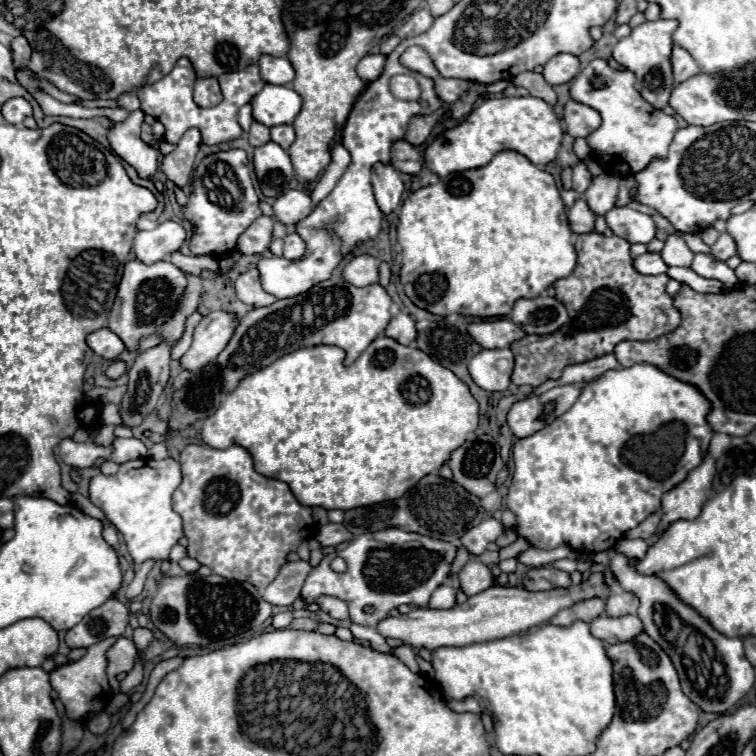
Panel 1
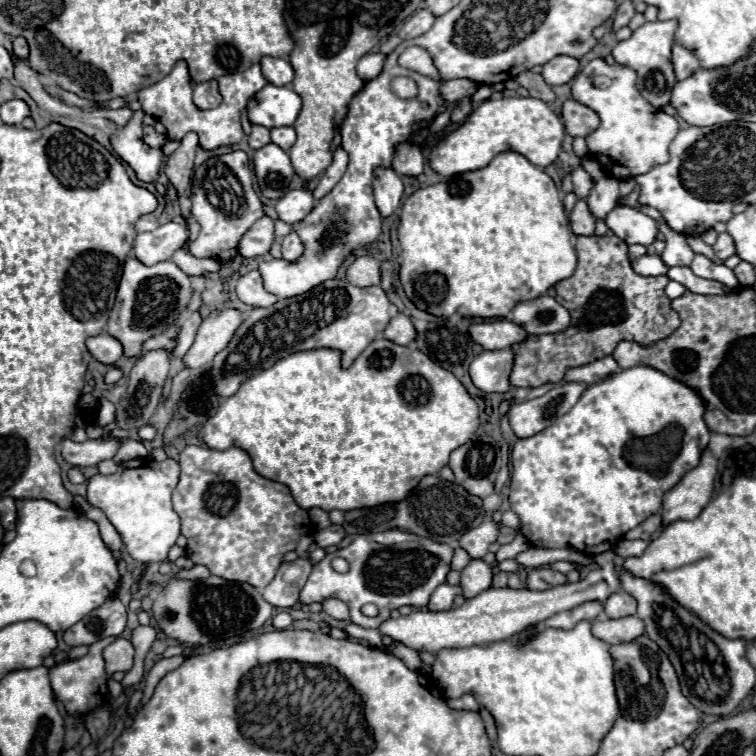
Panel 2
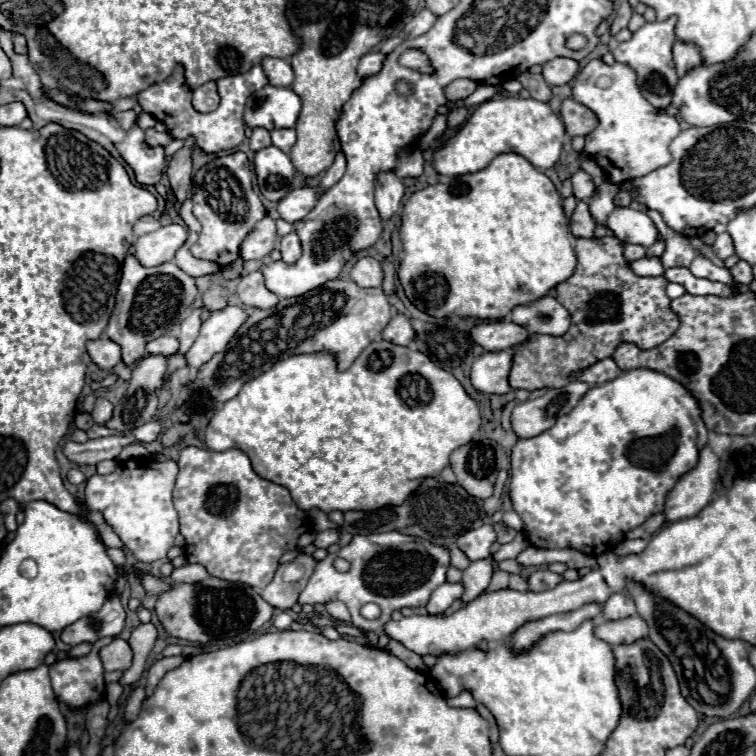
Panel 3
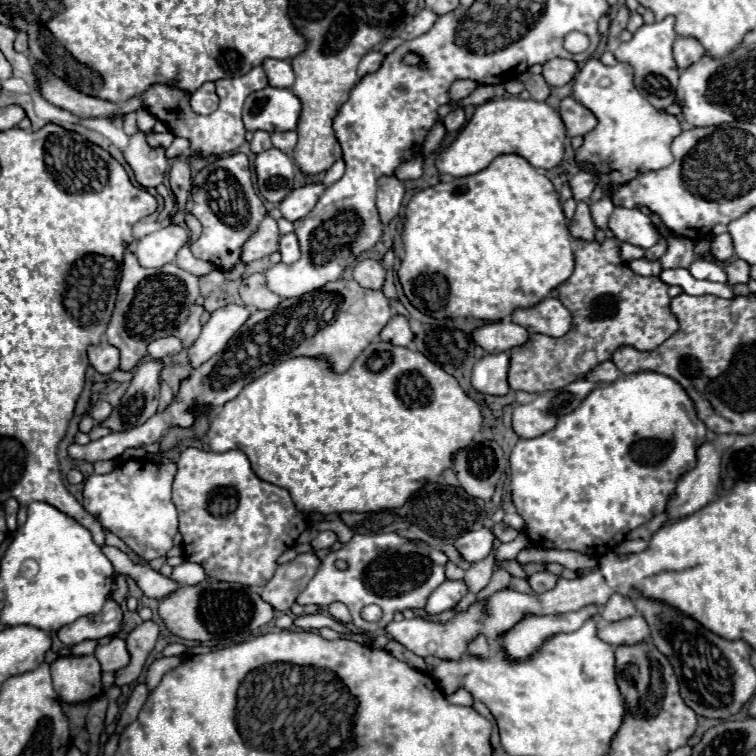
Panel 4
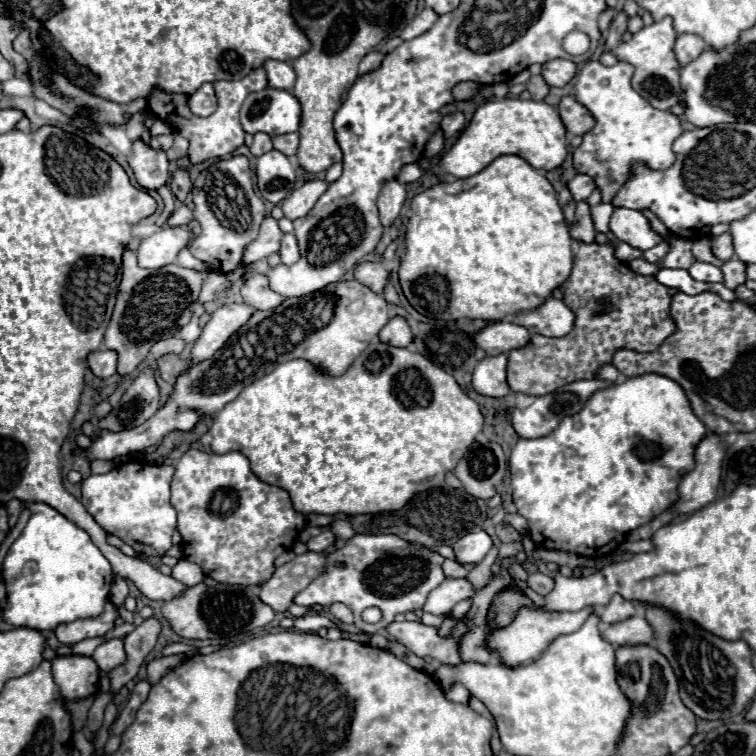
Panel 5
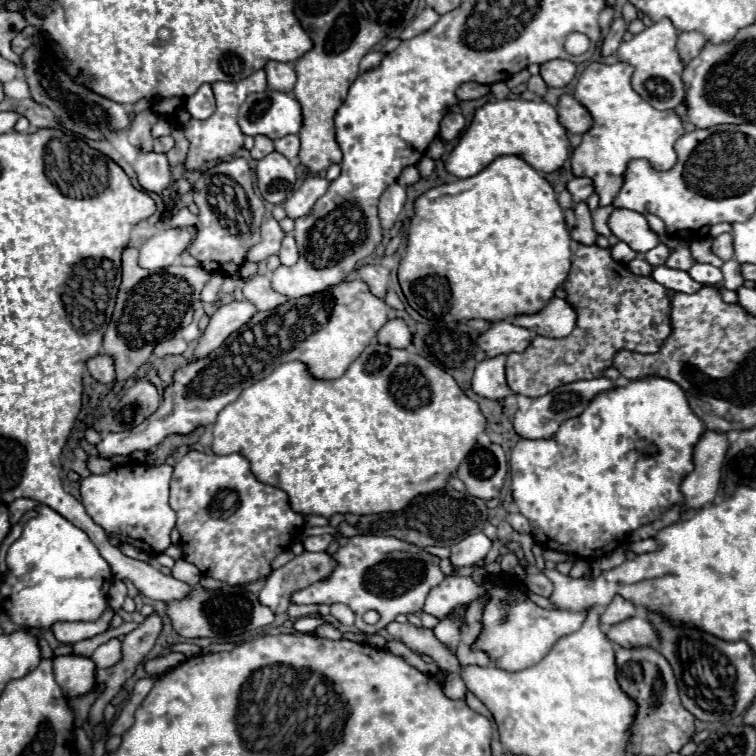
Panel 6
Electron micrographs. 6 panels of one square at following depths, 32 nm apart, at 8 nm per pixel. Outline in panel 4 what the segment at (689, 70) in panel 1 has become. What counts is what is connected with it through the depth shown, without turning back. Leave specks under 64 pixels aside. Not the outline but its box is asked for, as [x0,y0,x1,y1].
[674,36,704,70]

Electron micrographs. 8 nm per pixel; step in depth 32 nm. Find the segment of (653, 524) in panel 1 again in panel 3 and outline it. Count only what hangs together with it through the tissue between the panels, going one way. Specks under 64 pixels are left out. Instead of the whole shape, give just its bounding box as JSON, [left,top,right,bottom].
[626,514,666,540]

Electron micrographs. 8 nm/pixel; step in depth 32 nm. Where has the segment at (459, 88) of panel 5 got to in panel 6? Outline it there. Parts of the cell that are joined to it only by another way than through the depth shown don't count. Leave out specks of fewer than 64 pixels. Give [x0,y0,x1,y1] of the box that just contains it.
[456,82,490,100]

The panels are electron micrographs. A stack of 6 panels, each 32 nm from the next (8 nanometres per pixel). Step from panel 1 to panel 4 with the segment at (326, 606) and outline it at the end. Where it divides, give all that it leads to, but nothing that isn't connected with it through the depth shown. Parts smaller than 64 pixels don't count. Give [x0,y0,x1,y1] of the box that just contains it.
[328,602,352,624]

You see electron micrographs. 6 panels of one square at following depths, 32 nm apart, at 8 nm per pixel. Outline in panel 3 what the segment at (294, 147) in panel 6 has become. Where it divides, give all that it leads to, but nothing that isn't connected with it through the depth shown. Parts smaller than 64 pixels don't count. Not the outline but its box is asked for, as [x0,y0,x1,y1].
[272,130,296,154]

